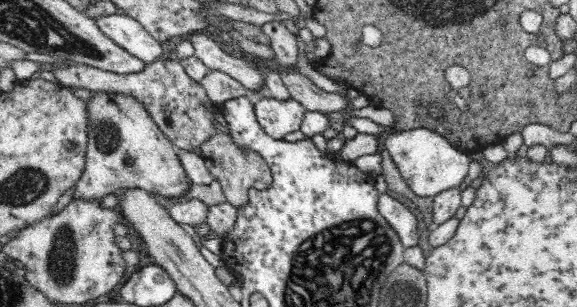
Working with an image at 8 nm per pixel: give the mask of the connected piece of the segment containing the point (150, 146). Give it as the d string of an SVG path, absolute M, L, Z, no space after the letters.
M90 91L91 97L86 101L88 112L88 143L86 145L84 171L75 183L73 197L80 199L98 199L117 190L144 189L153 195L176 197L184 195L192 184L180 163L176 146L165 136L159 125L152 119L145 105L128 94L111 91Z

